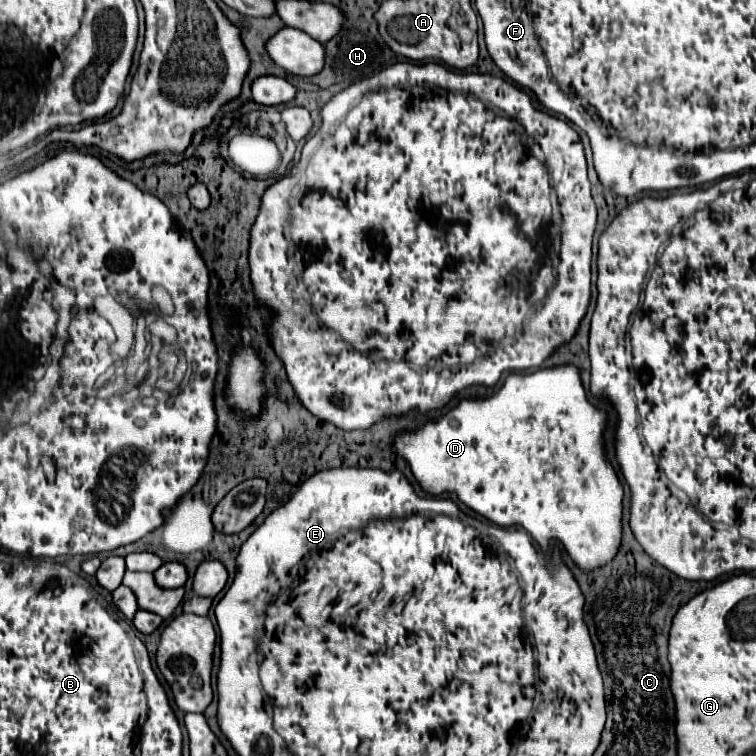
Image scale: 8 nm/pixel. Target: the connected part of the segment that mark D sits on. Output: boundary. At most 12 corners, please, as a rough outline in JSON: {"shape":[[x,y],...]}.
{"shape":[[574,365],[396,437],[428,493],[616,555],[624,489]]}

